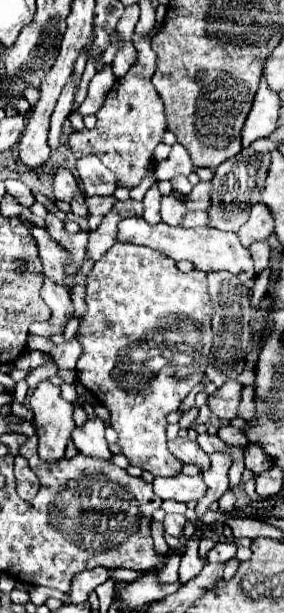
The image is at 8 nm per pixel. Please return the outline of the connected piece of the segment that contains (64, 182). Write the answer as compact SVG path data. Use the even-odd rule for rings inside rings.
M58 168L52 174L52 190L58 200L70 202L72 196L78 192L78 184L76 184L76 178L72 176L72 172L66 168Z

